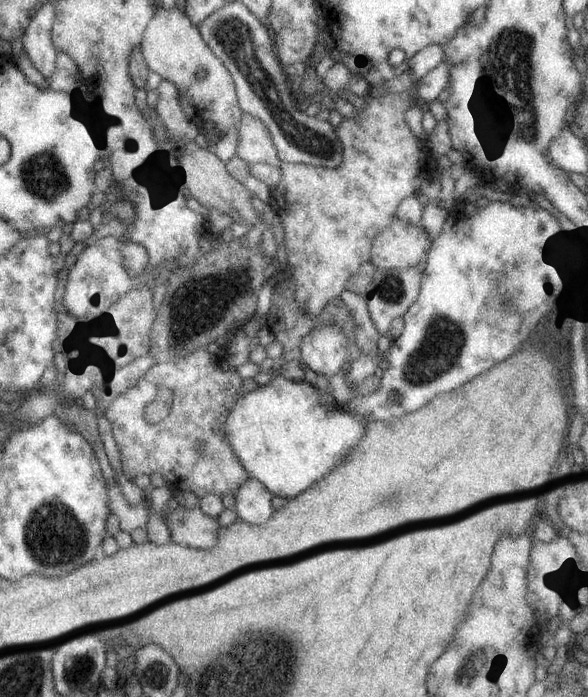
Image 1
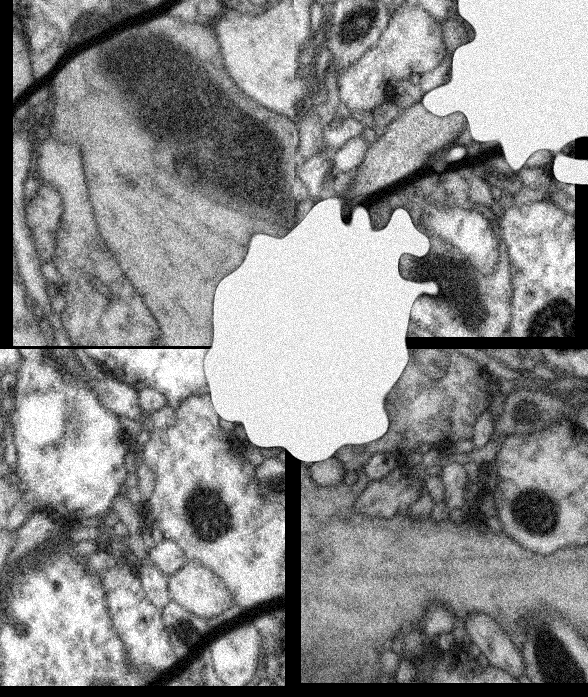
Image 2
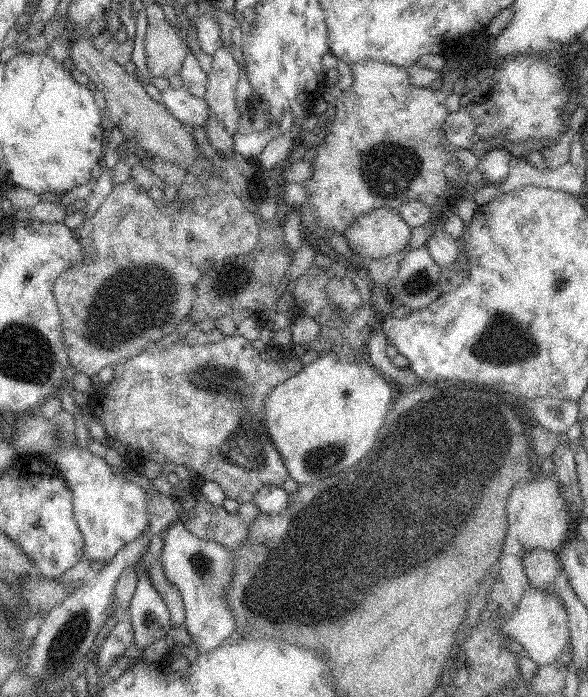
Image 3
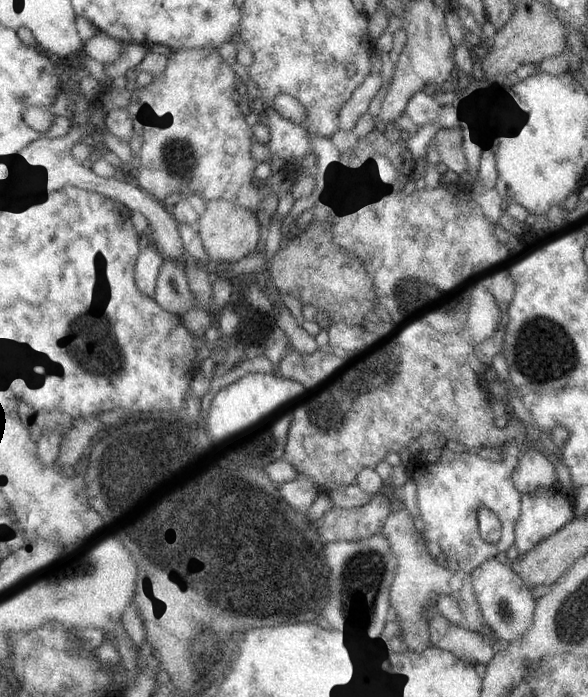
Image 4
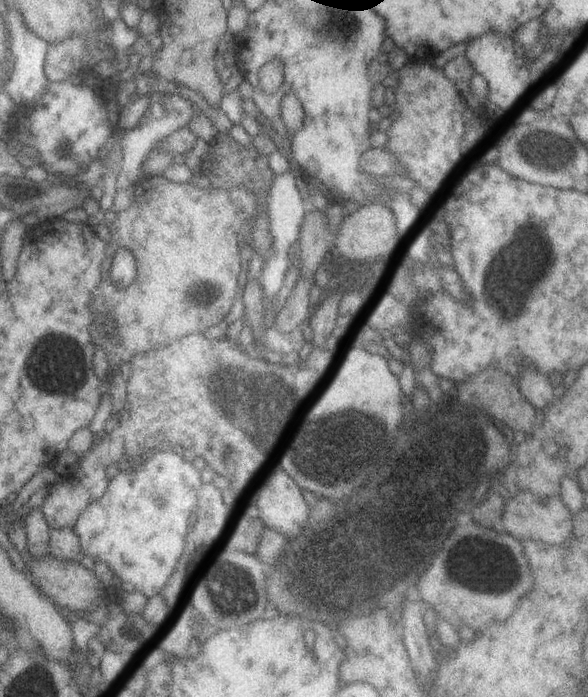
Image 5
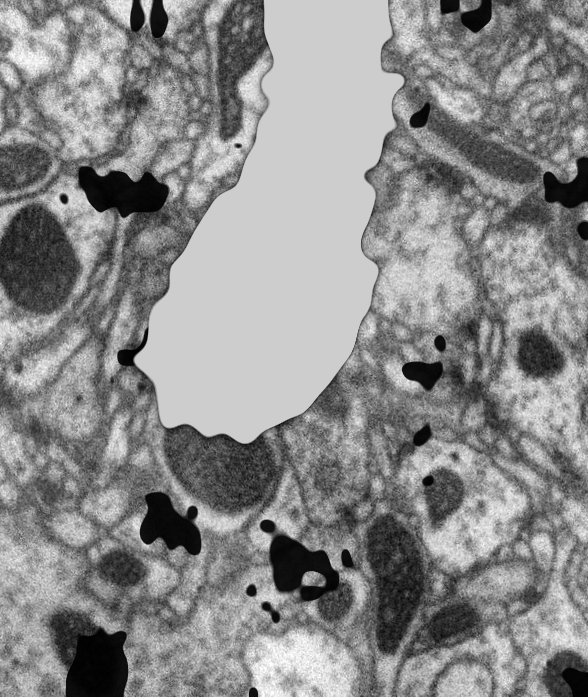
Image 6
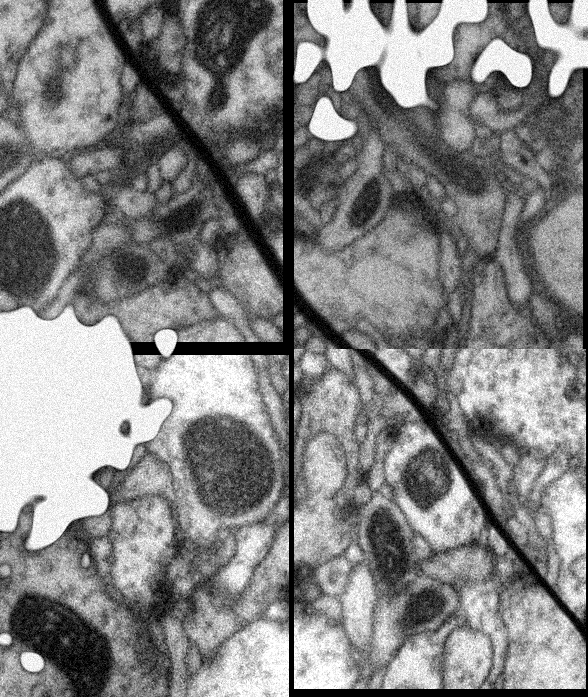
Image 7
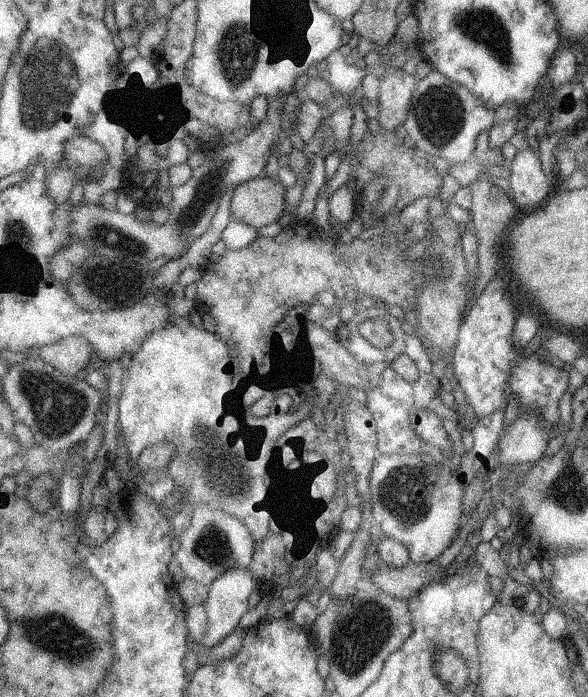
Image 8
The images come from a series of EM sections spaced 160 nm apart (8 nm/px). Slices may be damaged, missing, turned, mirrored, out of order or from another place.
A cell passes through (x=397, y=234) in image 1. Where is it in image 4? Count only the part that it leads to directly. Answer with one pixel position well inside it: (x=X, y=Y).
(x=227, y=231)

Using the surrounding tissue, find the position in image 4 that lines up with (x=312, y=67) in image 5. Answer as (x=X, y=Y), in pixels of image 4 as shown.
(x=298, y=51)

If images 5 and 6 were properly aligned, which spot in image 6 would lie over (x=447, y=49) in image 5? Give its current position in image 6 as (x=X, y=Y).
(x=154, y=46)

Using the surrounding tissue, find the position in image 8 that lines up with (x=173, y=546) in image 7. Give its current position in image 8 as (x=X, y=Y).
(x=175, y=543)

